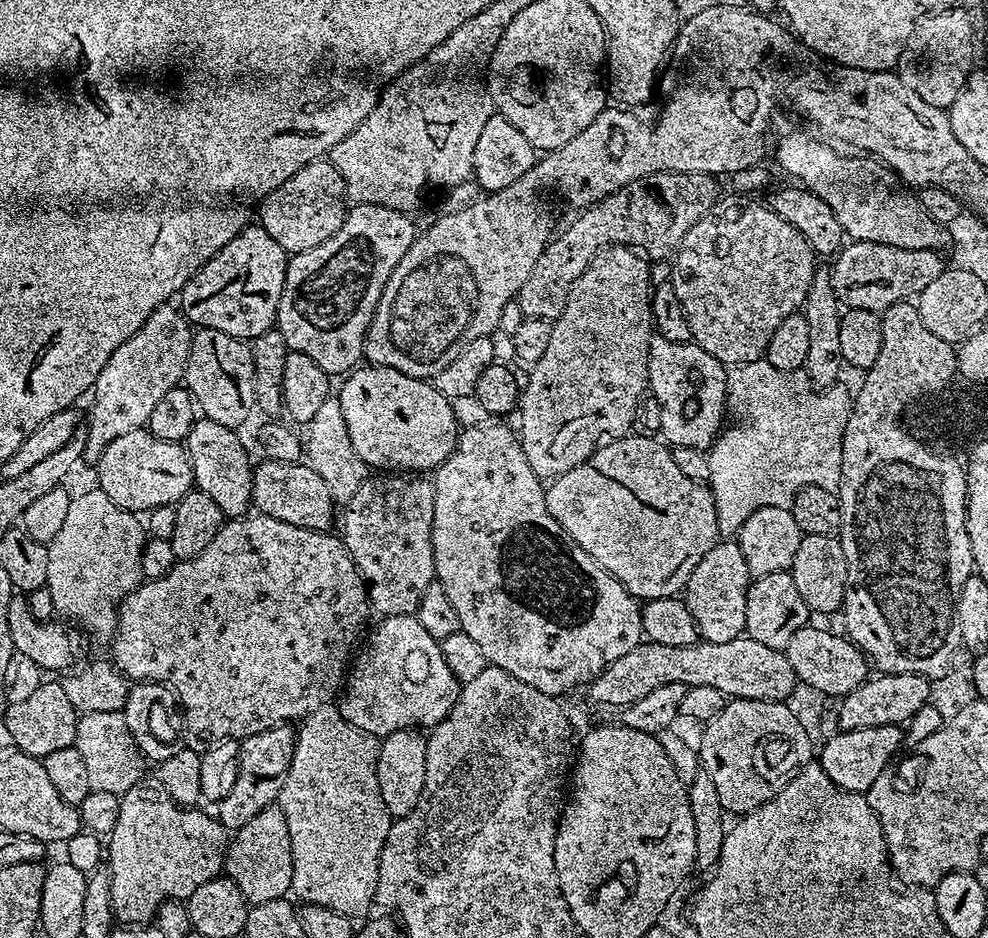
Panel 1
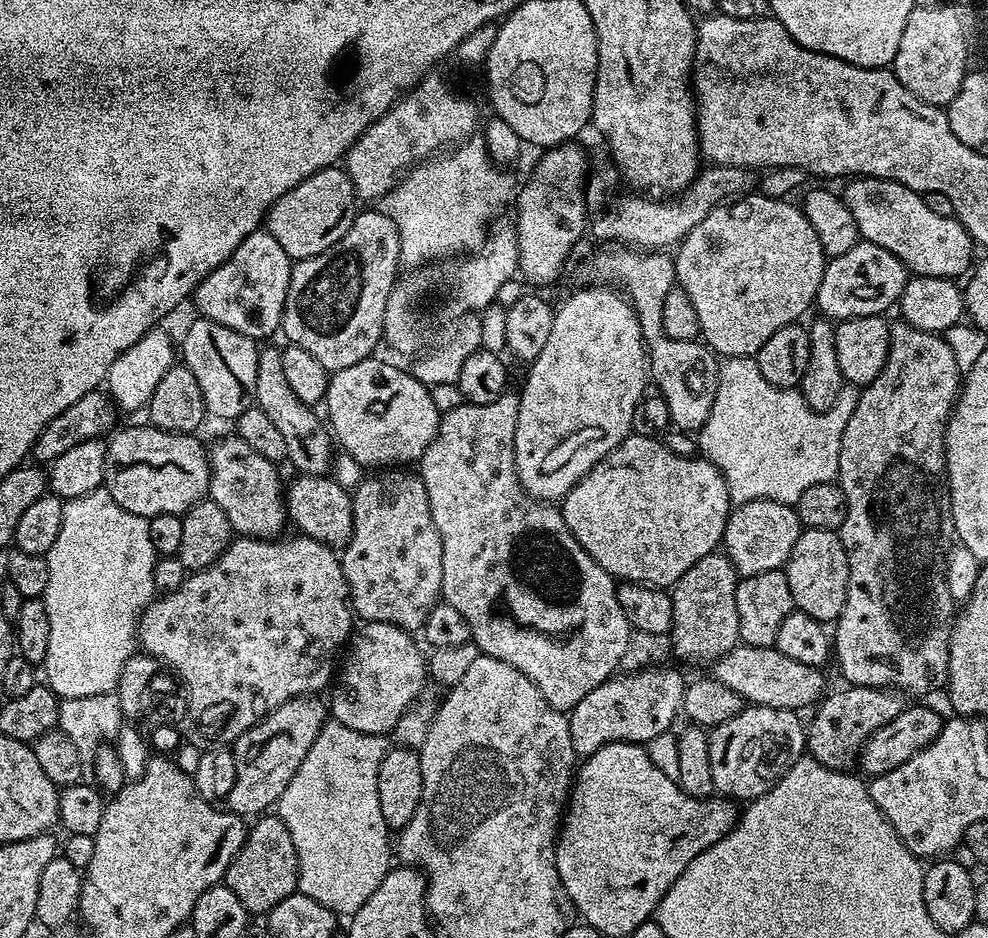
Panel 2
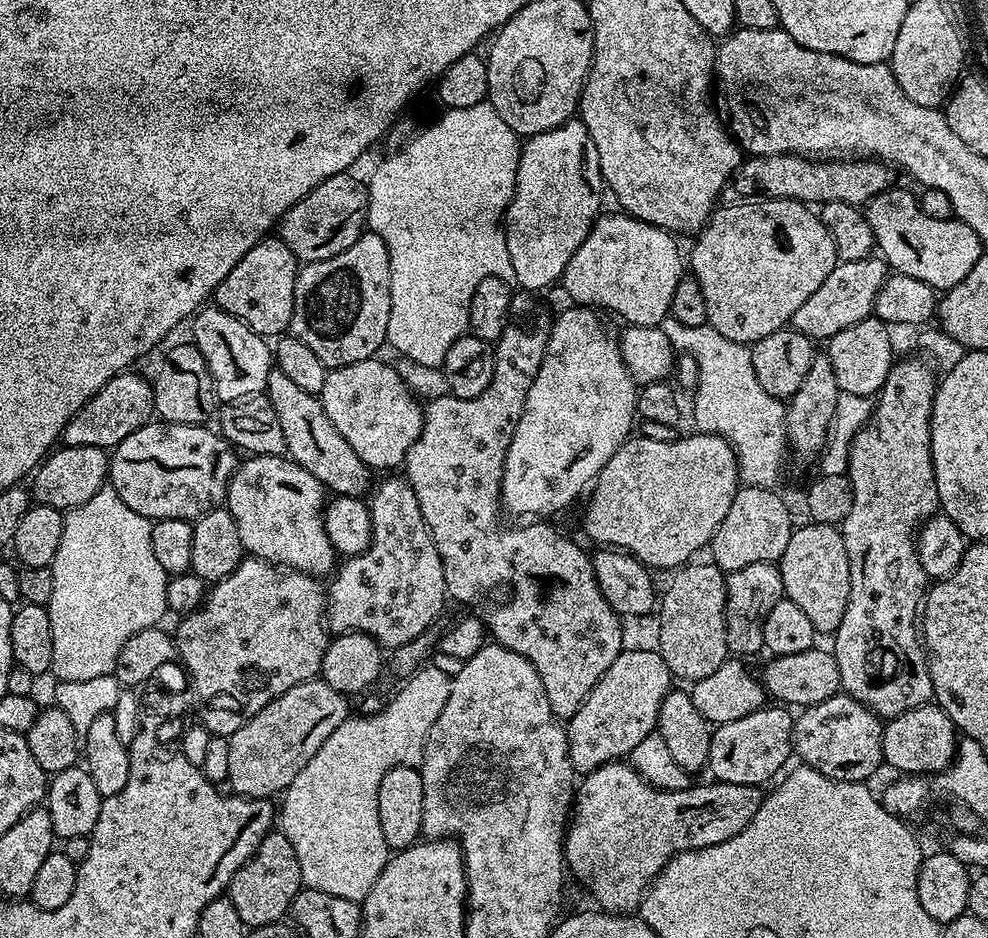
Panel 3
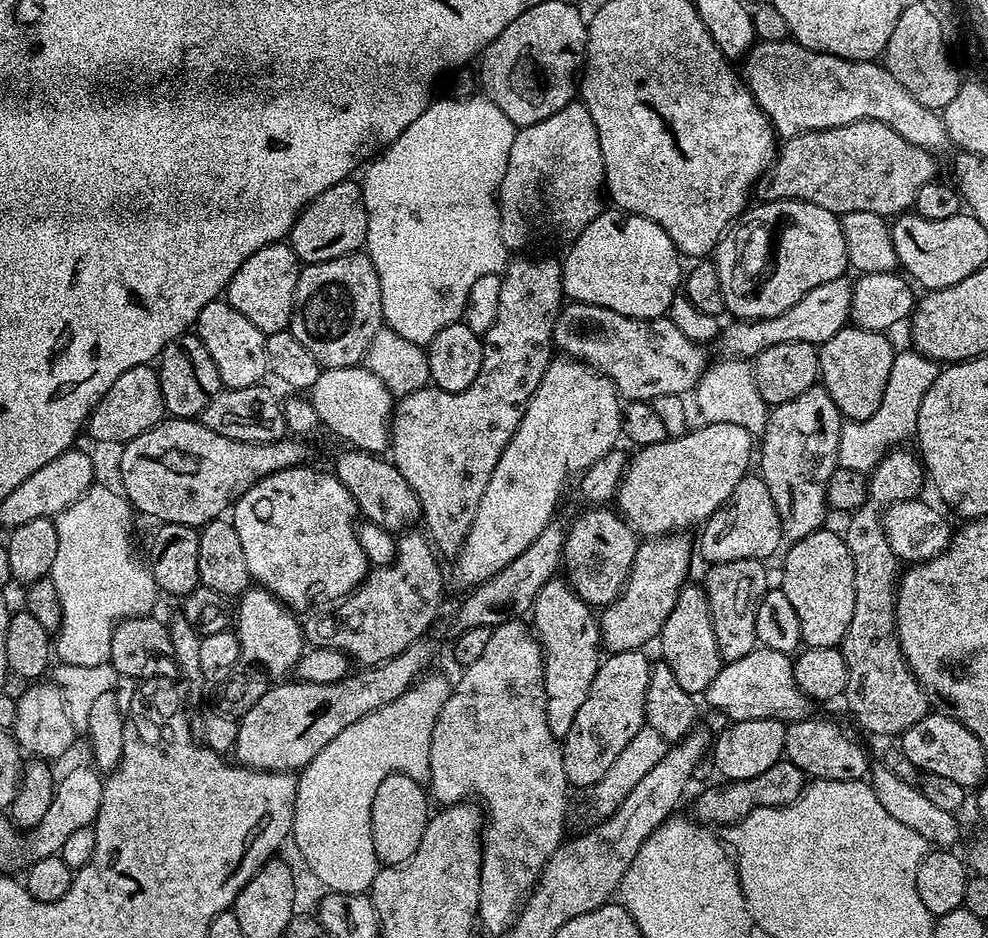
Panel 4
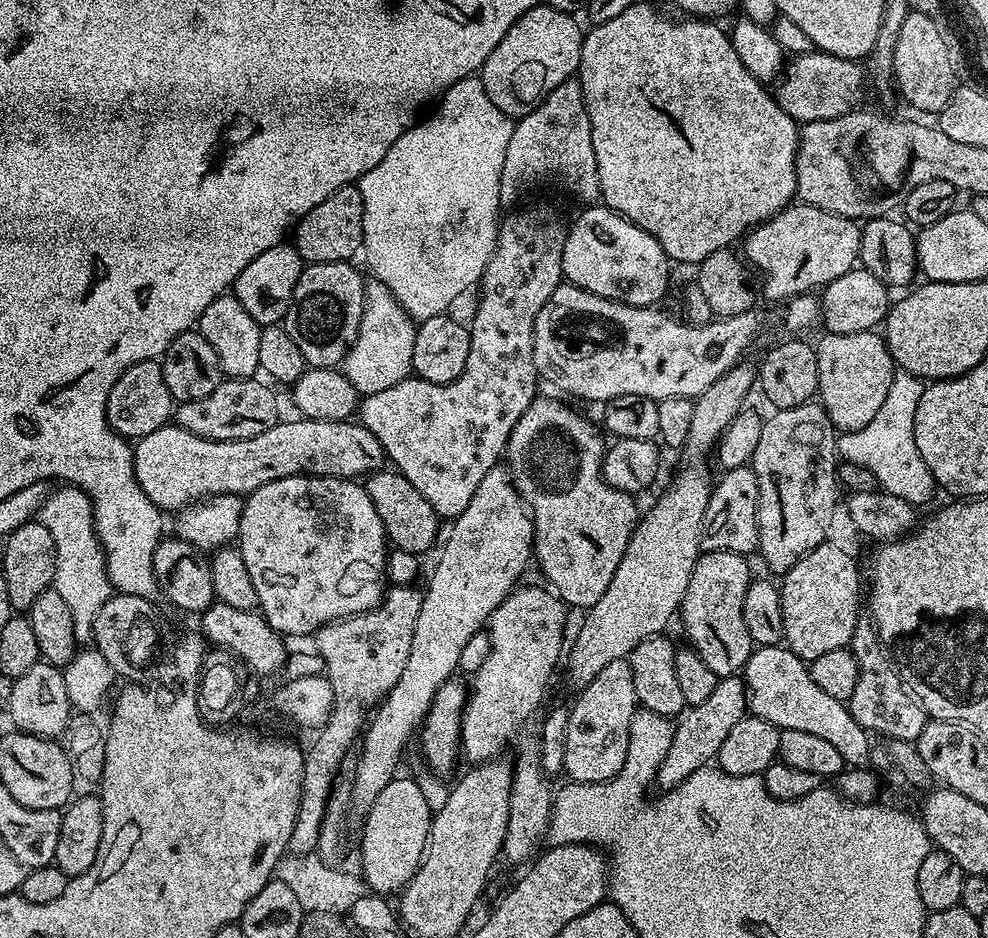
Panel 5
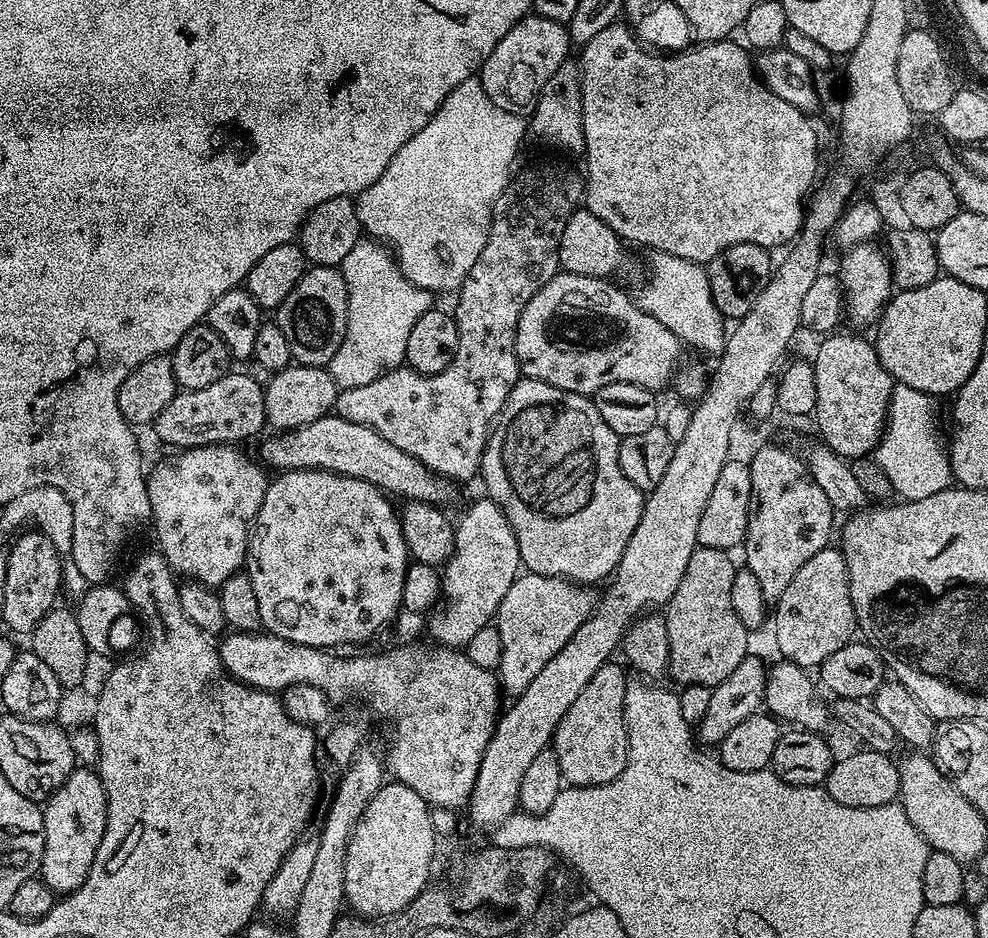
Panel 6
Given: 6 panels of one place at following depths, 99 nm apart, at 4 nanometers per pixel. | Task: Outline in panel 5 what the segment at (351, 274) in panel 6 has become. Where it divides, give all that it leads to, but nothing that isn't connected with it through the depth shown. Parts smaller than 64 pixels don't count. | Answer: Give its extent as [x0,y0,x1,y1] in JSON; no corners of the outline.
[342,282,417,397]

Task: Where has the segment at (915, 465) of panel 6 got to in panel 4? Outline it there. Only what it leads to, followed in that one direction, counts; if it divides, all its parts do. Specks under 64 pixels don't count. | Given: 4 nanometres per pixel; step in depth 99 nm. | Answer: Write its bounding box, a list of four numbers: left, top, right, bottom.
[838,352,941,474]

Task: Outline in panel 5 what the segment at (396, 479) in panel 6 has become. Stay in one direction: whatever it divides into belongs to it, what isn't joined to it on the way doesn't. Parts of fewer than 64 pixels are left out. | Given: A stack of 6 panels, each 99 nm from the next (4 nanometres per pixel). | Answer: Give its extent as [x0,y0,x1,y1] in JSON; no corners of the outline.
[134,419,385,510]

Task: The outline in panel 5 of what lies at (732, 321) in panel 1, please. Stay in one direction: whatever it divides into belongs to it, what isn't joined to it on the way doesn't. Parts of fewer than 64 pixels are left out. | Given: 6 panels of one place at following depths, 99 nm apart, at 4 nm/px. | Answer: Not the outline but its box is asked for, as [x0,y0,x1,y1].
[742,202,861,302]

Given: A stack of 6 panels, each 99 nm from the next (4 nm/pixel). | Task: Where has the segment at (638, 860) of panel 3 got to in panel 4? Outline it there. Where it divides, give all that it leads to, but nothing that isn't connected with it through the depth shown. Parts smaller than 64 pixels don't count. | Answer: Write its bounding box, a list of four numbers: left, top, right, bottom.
[695,758,806,826]

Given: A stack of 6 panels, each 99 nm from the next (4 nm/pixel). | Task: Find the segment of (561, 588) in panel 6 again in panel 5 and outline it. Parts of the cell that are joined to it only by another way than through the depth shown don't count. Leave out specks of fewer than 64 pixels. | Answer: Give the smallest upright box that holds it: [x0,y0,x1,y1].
[460,587,565,765]

